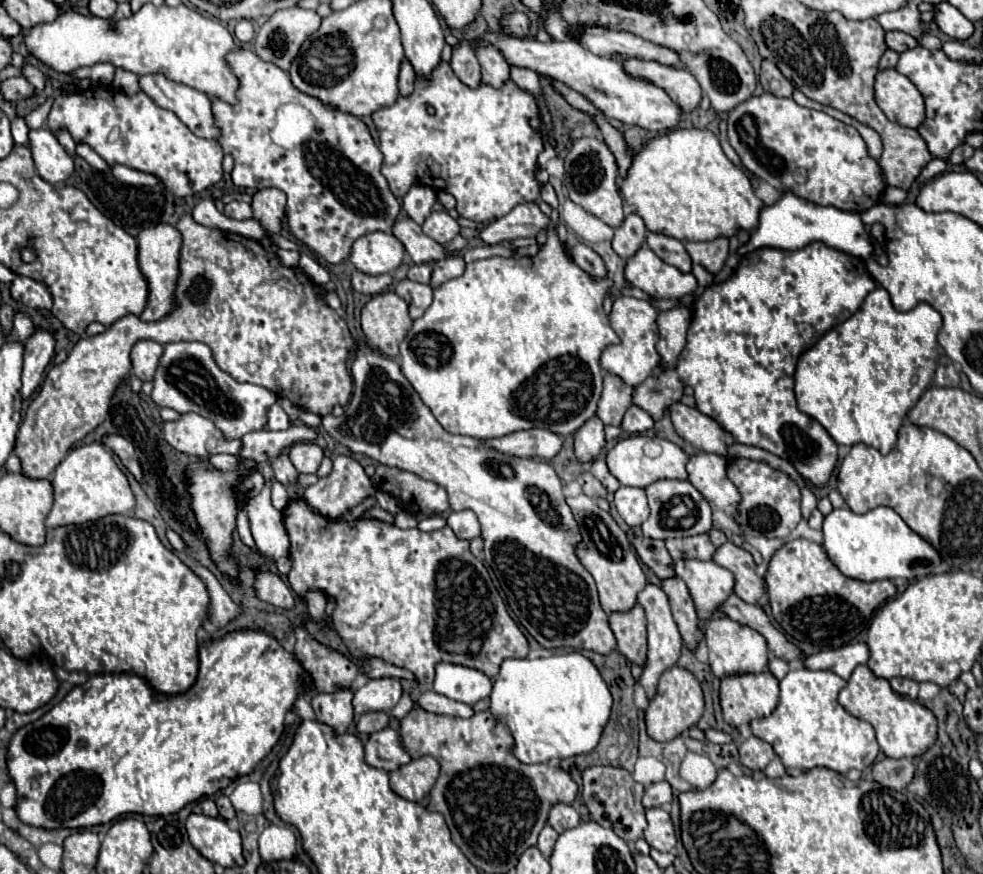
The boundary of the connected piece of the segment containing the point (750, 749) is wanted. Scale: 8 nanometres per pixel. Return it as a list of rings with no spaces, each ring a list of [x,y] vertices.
[[[754,735],[740,741],[738,749],[740,749],[740,761],[748,769],[764,769],[776,757],[772,745]]]

